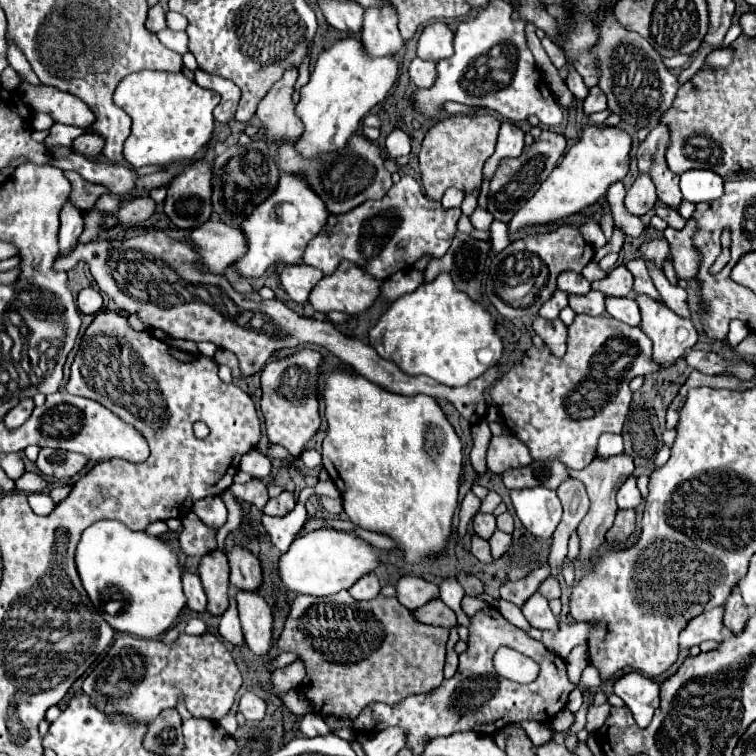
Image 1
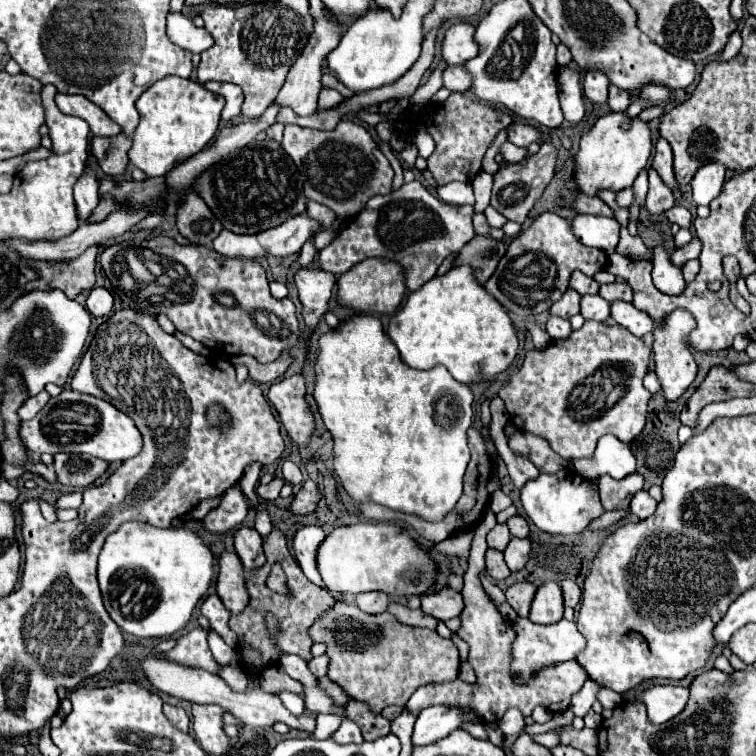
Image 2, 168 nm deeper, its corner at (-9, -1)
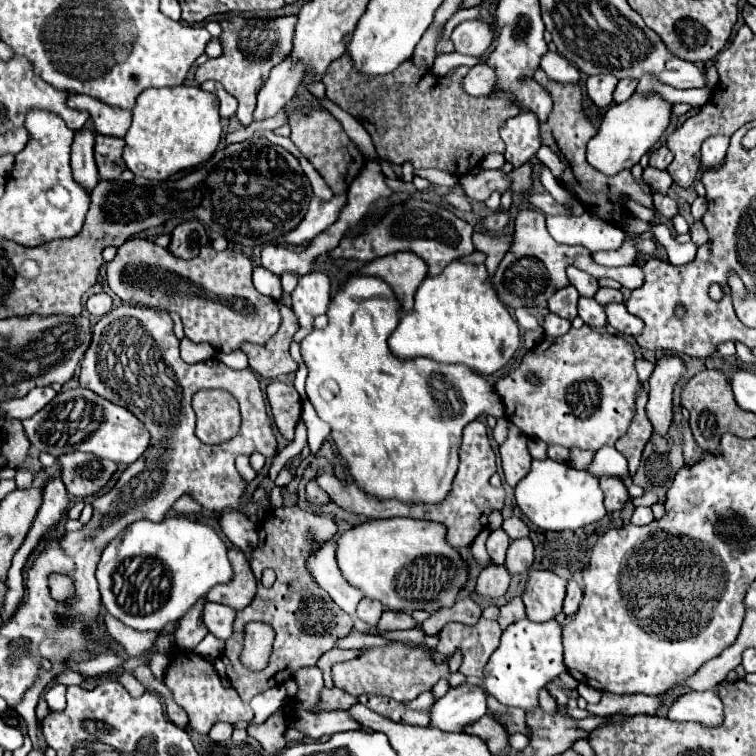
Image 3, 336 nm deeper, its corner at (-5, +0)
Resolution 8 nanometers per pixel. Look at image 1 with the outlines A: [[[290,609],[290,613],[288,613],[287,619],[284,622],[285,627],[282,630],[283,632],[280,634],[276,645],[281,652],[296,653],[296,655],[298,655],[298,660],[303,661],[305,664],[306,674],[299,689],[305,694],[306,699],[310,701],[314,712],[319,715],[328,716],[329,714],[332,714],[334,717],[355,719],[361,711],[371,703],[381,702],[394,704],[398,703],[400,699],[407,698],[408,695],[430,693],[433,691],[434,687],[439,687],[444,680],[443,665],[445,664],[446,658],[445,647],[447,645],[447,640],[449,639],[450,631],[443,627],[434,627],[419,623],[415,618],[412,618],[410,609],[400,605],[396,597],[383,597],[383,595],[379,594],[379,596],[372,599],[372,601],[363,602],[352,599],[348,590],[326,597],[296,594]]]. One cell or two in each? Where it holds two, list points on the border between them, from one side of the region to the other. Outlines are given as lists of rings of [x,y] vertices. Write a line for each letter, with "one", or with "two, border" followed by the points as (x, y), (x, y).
A: one

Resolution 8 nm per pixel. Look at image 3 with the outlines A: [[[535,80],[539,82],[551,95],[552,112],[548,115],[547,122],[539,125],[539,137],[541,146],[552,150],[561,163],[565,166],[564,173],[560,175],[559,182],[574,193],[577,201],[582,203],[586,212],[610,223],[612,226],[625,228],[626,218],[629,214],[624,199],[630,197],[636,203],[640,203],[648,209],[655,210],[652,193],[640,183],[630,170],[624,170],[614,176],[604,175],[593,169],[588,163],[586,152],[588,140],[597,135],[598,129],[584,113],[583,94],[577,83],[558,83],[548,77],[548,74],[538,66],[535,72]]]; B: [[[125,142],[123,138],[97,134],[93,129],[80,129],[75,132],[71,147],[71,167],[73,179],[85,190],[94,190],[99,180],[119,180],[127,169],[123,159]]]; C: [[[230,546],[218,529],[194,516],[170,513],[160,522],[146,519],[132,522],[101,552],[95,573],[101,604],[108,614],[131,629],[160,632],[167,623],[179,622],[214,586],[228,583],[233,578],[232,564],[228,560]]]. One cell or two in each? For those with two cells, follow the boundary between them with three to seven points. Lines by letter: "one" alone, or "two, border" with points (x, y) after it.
A: one
B: two, border (96, 133), (93, 152), (99, 179)
C: one

